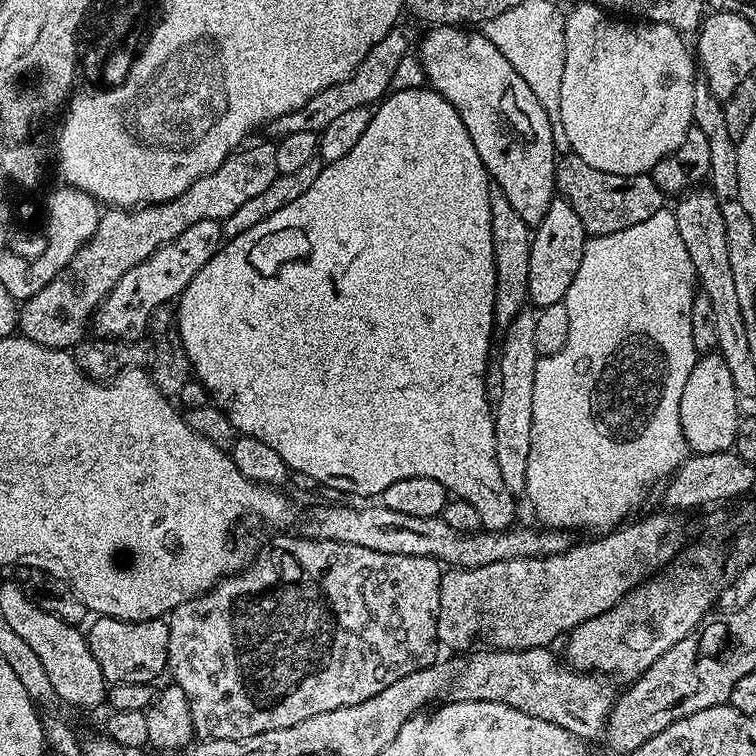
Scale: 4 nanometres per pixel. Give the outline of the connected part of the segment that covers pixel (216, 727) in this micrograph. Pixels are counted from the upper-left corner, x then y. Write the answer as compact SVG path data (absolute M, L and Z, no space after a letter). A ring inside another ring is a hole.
M280 534L276 541L269 546L268 549L261 551L249 563L247 568L241 568L234 576L225 576L215 588L208 592L203 592L201 596L196 596L193 600L182 602L182 606L178 606L167 617L166 623L168 633L170 634L170 646L168 647L168 667L167 671L172 672L171 679L178 686L182 686L182 690L186 694L186 698L190 702L190 714L192 715L192 730L197 741L201 740L245 740L246 738L254 738L254 734L266 734L266 730L282 730L282 726L294 726L294 722L303 722L305 718L311 718L314 714L326 714L326 710L338 710L342 706L354 706L358 702L366 702L366 698L374 698L374 694L378 694L382 690L386 690L386 686L390 686L394 682L398 682L398 678L406 678L406 674L414 674L423 668L429 668L430 665L437 663L436 648L438 649L438 641L436 639L436 611L438 610L438 594L440 593L440 578L442 568L435 560L431 560L429 556L395 556L394 554L382 554L378 550L366 550L366 546L354 546L346 542L334 542L333 540L313 540L305 538L303 535L284 536L288 534Z

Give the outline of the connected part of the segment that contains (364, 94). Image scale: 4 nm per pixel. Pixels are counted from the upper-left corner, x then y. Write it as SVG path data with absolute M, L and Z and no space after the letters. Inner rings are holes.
M403 26L392 28L390 34L386 38L382 38L382 42L378 42L378 46L374 46L374 50L370 50L370 54L366 54L364 61L345 80L334 86L326 86L326 90L314 94L314 98L298 111L292 111L288 115L282 115L276 120L269 121L266 126L266 133L269 134L267 137L277 140L285 137L286 134L305 130L318 134L322 130L326 130L326 126L330 126L330 122L337 120L343 113L367 108L383 100L392 85L394 70L398 66L398 62L402 62L402 58L409 55L411 48L408 47L411 44L413 47L414 36L412 40L411 34Z

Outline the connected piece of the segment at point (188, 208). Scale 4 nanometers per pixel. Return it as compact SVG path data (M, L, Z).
M272 142L265 143L233 152L226 158L226 162L222 166L218 166L218 170L198 178L198 182L194 182L194 186L190 186L190 190L178 194L178 198L167 200L161 204L145 204L138 208L109 207L100 217L98 230L94 230L94 234L88 239L87 244L80 247L78 254L74 254L74 258L70 258L70 262L63 270L53 280L46 282L46 286L42 286L42 290L38 290L38 294L23 301L18 312L19 331L26 339L38 342L47 348L68 350L80 344L89 331L92 317L96 315L96 307L104 302L104 299L110 294L110 290L114 290L114 286L118 286L118 278L122 278L122 274L126 274L126 270L138 266L138 262L146 262L146 258L150 258L150 254L158 251L161 244L168 244L174 238L178 238L178 234L182 234L182 230L194 226L194 222L203 220L223 222L230 218L250 198L262 194L276 180L278 175L274 162L276 145Z

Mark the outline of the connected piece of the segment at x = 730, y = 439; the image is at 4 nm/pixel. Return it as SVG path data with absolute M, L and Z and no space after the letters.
M704 354L690 370L690 378L682 390L680 425L689 449L696 454L727 452L735 445L742 412L736 409L738 397L726 362L718 354Z

